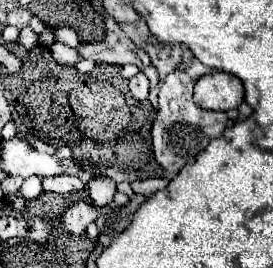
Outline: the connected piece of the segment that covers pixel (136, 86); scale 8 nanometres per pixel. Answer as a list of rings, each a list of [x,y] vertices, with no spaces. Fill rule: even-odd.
[[[138,72],[134,78],[128,80],[128,88],[130,88],[130,92],[136,100],[140,100],[140,102],[148,100],[148,90],[150,90],[148,88],[148,78],[142,72]]]

